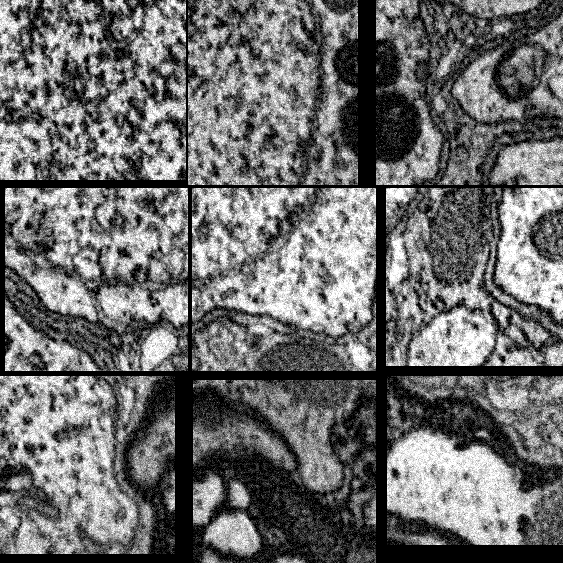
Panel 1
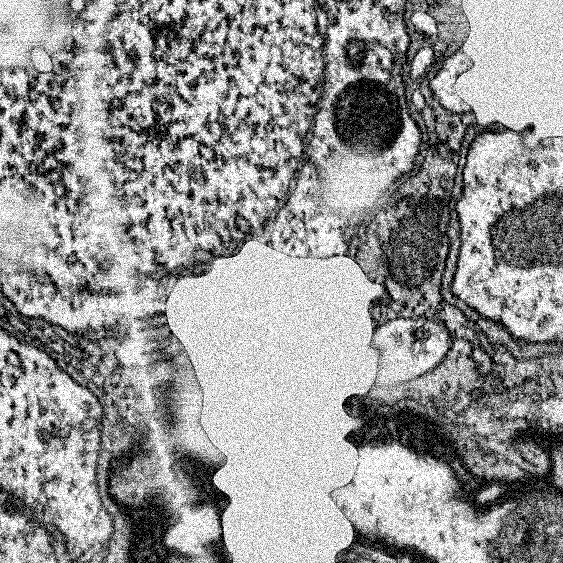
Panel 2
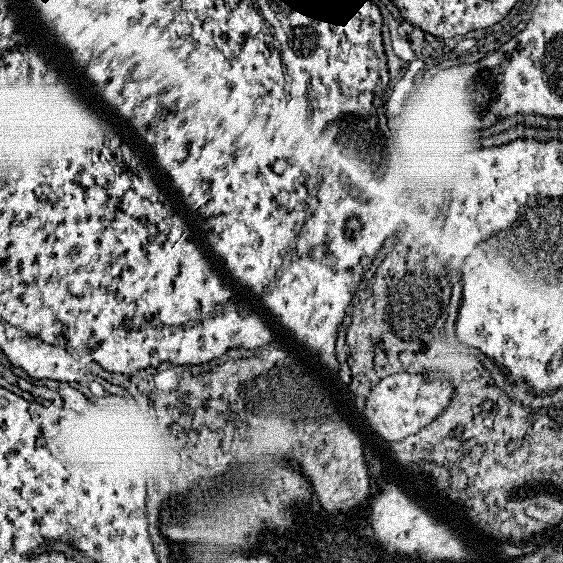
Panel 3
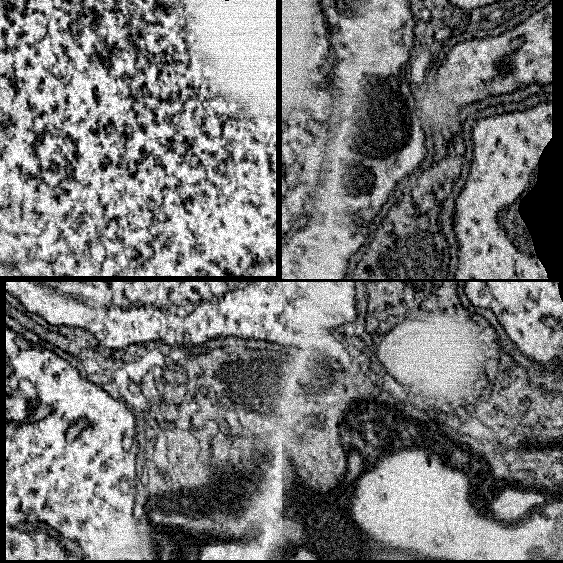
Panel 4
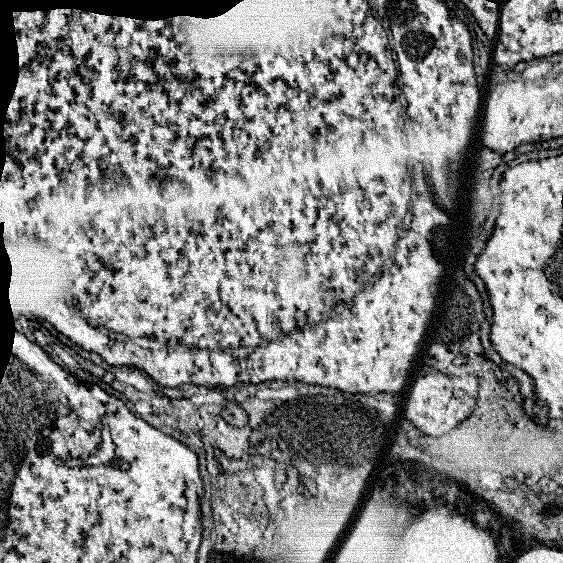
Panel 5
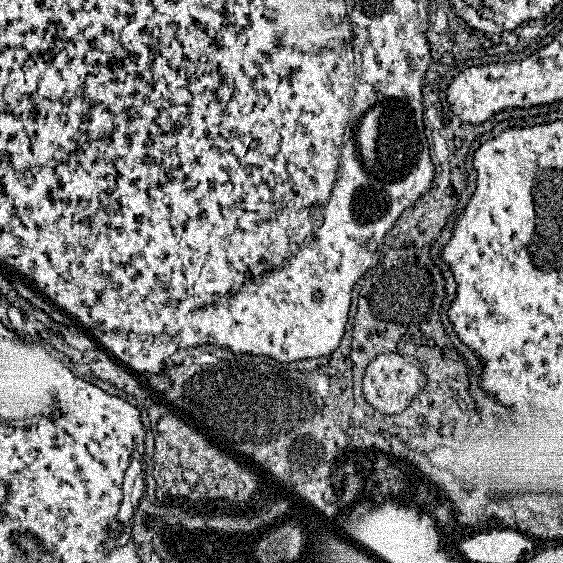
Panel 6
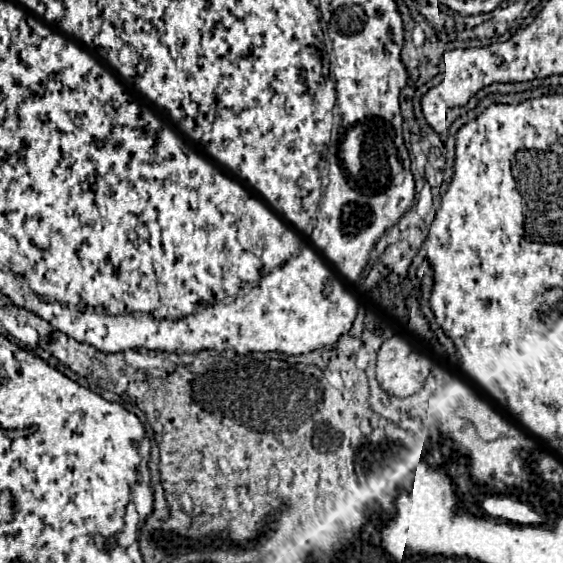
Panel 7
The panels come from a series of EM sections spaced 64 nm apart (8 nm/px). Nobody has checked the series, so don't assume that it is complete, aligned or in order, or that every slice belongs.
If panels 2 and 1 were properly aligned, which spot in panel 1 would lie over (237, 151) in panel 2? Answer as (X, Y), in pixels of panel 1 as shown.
(240, 162)

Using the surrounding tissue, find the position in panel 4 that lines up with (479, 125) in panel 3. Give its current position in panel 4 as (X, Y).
(502, 96)

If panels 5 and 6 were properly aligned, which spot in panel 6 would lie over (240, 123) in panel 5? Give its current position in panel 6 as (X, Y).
(191, 102)

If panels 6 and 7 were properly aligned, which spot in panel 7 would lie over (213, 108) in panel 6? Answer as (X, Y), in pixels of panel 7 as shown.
(196, 115)

